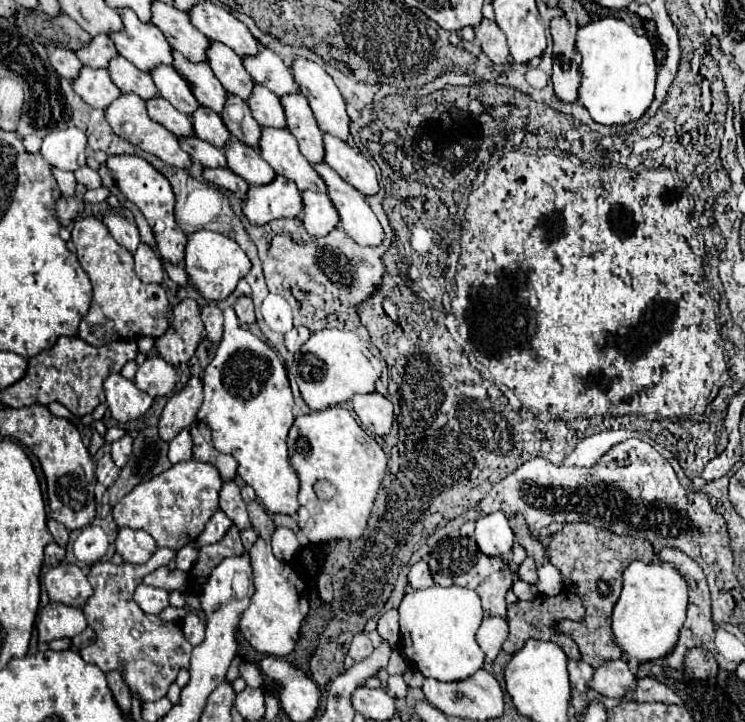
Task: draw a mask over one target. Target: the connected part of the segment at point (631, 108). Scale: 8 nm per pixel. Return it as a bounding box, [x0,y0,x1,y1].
[575,17,661,125]

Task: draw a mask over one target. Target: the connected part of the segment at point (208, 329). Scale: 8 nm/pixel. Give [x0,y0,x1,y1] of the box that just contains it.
[201,303,223,343]

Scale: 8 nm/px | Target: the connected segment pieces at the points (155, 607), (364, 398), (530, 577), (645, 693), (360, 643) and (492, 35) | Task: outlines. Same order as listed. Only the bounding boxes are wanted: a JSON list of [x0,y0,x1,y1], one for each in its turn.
[[135,585,169,615],[353,393,393,435],[517,557,537,585],[635,677,683,705],[349,633,373,661],[475,19,509,65]]

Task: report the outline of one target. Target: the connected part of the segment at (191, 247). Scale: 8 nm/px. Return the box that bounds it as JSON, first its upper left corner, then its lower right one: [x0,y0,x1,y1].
[185,231,251,301]

